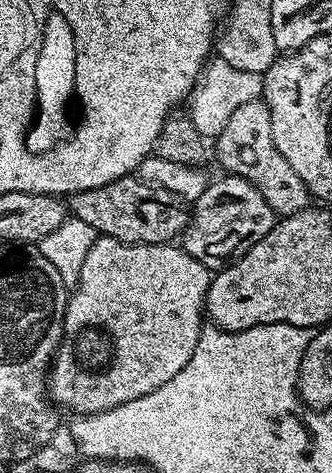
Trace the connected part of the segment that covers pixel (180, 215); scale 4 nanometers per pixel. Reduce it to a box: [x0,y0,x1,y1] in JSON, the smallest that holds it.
[69,175,189,243]

